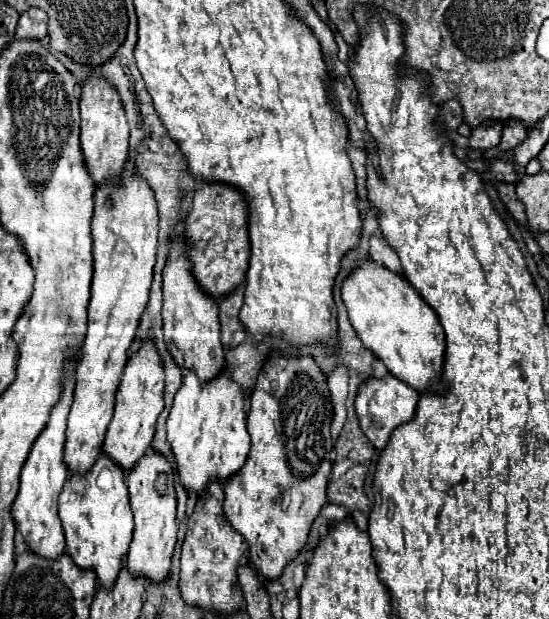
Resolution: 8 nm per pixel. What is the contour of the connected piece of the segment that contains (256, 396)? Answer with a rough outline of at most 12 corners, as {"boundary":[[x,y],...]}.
{"boundary":[[313,360],[265,362],[225,518],[265,580],[327,502],[333,408]]}

